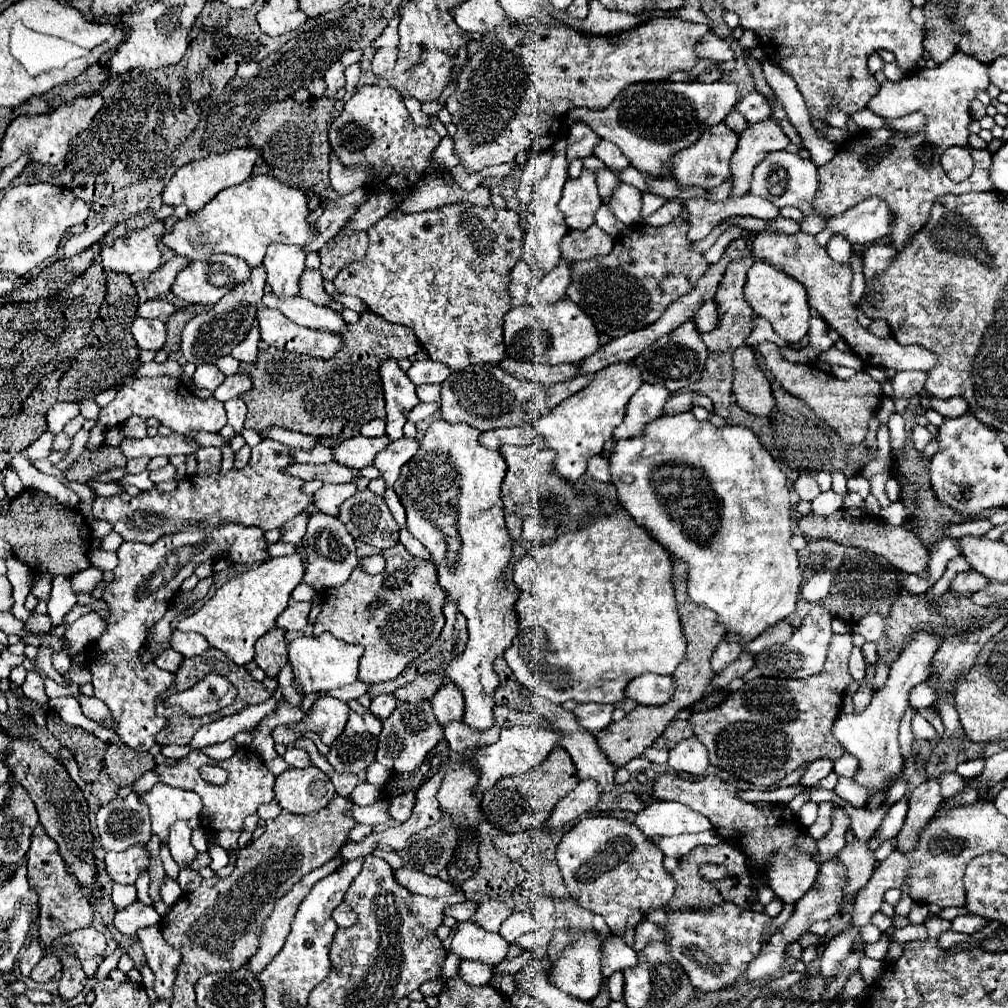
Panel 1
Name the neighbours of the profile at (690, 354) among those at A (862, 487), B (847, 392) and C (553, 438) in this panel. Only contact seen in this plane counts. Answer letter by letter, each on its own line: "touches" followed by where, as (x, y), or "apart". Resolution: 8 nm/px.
A: apart
B: apart
C: touches (639, 370)

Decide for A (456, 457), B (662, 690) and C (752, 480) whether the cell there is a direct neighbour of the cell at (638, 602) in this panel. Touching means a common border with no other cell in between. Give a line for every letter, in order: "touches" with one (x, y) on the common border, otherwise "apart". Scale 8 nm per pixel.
A: touches (515, 616)
B: touches (641, 674)
C: touches (646, 530)

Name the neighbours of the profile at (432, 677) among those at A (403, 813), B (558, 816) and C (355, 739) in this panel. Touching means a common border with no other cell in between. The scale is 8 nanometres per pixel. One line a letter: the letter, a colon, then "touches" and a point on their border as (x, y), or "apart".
A: apart
B: apart
C: apart

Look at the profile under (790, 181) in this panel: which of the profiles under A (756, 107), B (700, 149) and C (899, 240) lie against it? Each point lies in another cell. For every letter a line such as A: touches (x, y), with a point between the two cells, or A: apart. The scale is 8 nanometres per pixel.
A: apart
B: apart
C: touches (815, 196)

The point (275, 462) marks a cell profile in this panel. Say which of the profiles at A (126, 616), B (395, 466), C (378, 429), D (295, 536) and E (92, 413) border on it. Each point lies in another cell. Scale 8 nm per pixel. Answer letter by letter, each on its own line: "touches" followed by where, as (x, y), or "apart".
A: touches (197, 524)
B: apart
C: apart
D: touches (290, 519)
E: apart

